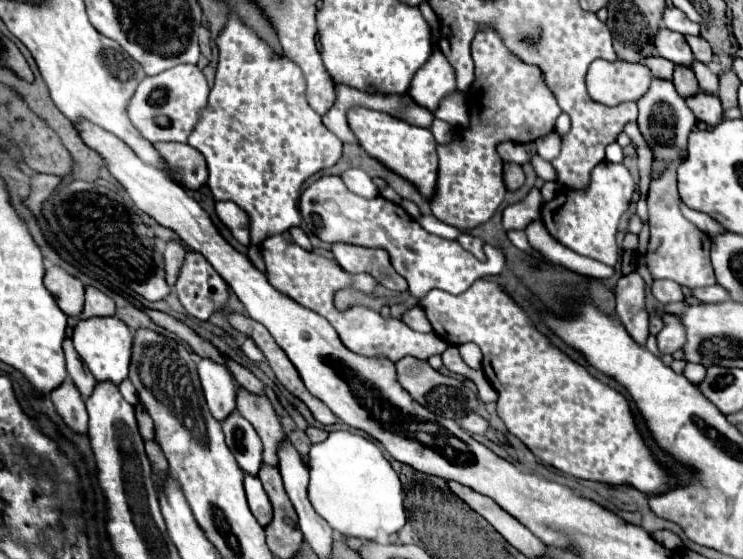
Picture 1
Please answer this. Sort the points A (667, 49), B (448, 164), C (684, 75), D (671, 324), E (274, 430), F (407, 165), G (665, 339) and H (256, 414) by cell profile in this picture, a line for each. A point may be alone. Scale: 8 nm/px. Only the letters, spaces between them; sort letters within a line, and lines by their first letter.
A
B
C
D G
E H
F

